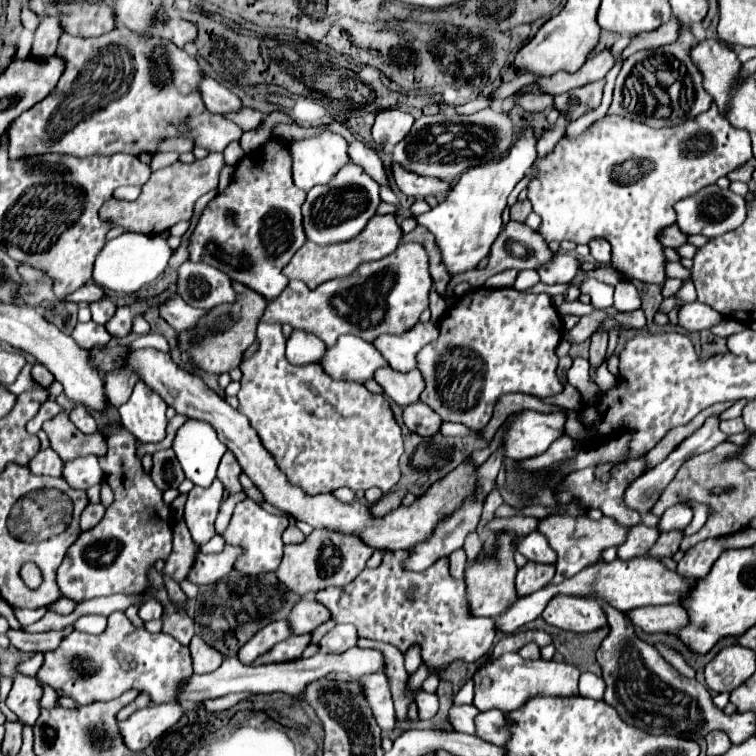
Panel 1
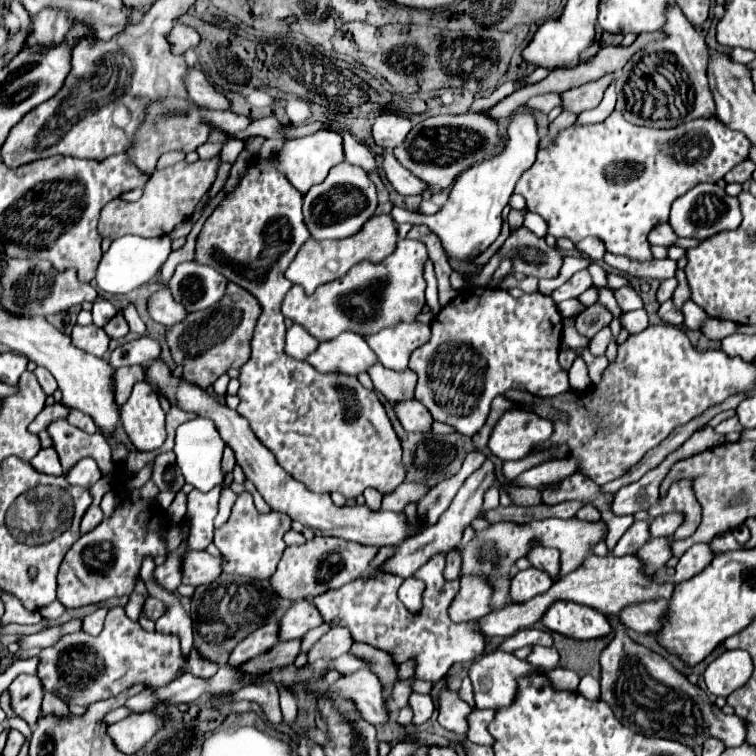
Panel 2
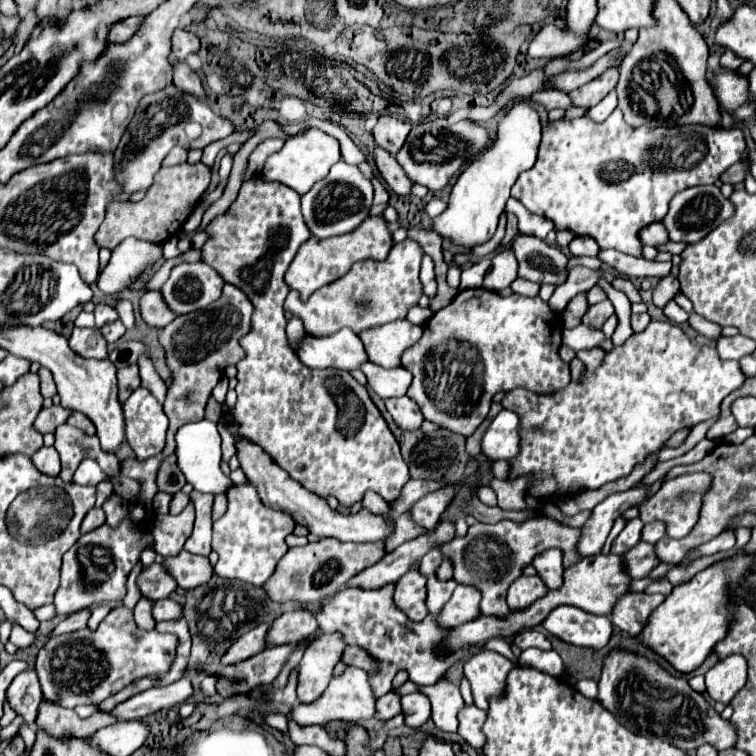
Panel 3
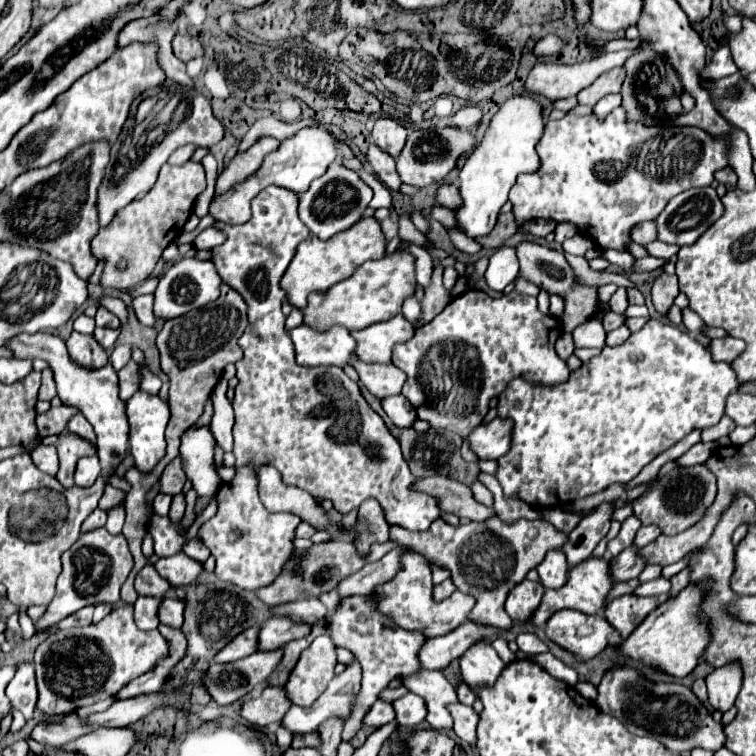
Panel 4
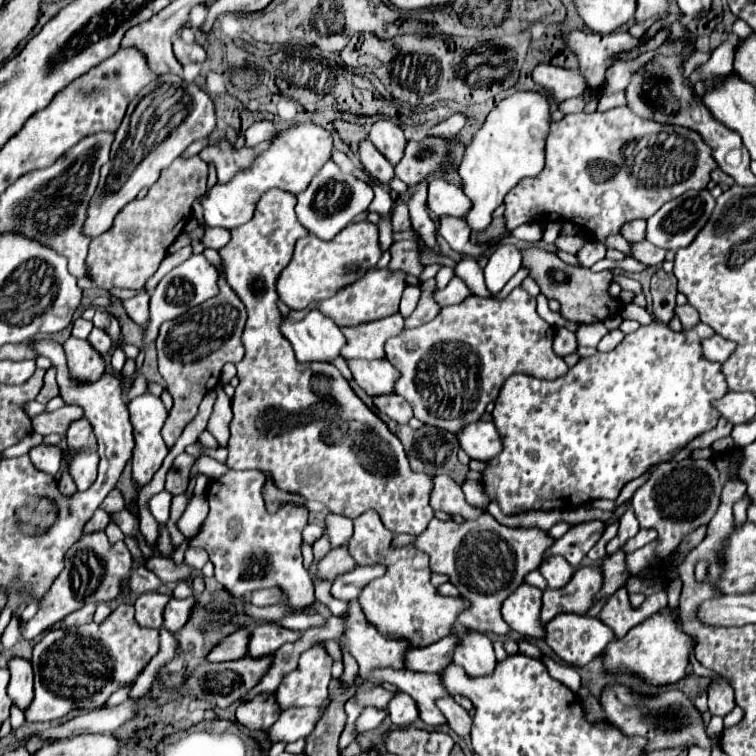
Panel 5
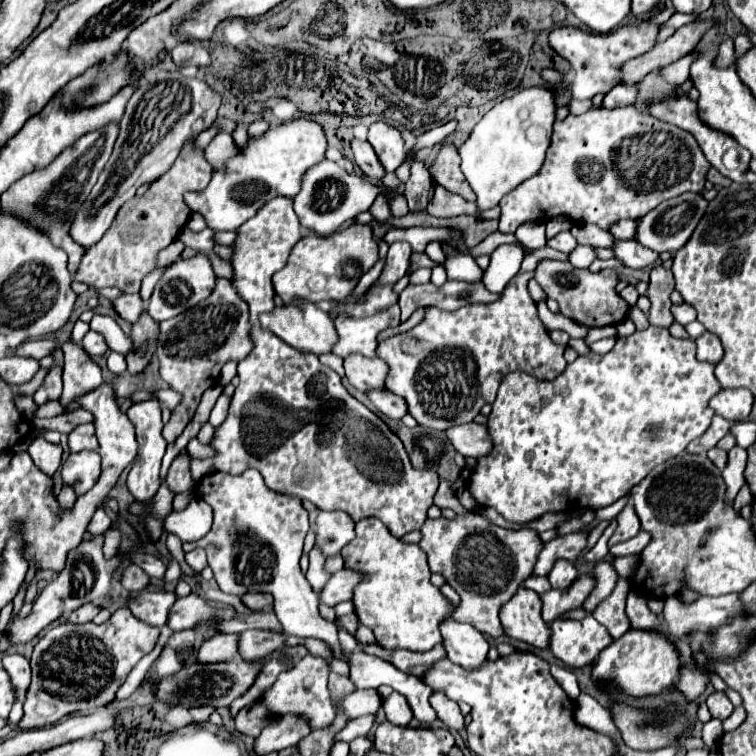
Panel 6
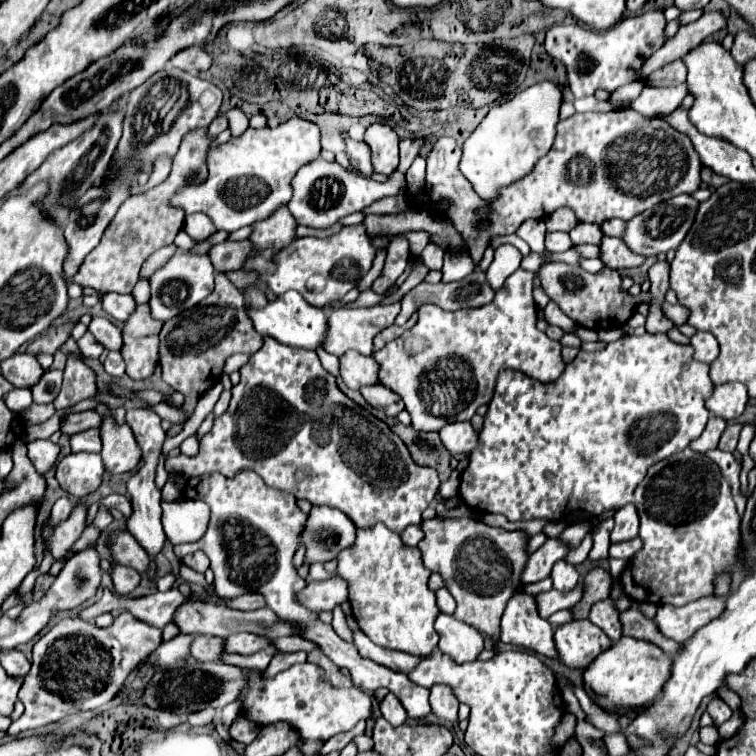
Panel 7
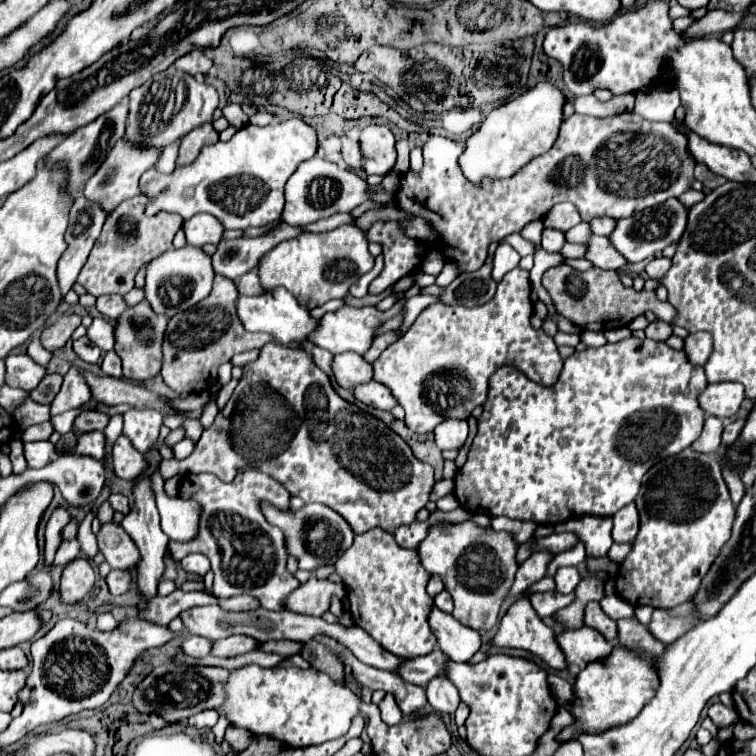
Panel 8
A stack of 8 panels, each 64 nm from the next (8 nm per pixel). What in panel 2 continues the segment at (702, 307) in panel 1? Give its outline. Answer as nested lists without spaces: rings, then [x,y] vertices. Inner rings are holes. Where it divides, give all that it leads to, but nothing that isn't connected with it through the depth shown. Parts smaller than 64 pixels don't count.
[[[686,300],[686,302],[684,302],[682,312],[684,312],[684,316],[686,316],[684,324],[686,324],[690,330],[698,330],[700,324],[702,324],[704,320],[708,320],[708,314],[706,314],[698,304],[694,304],[692,300]]]

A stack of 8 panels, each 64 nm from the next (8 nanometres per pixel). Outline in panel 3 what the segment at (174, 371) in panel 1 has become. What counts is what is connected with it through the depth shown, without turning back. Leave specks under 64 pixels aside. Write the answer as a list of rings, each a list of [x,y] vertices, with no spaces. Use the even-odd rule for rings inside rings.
[[[236,436],[236,440],[238,440],[236,448],[238,448],[240,466],[246,474],[246,478],[256,486],[260,500],[268,508],[290,514],[296,520],[296,524],[306,526],[316,536],[332,536],[342,542],[376,542],[376,540],[386,540],[392,534],[392,518],[384,520],[364,508],[358,514],[338,514],[326,504],[324,498],[316,496],[316,494],[304,490],[300,484],[296,484],[296,480],[292,480],[278,464],[274,464],[272,458],[268,454],[264,454],[256,444],[252,444],[248,440],[240,440],[238,436]]]

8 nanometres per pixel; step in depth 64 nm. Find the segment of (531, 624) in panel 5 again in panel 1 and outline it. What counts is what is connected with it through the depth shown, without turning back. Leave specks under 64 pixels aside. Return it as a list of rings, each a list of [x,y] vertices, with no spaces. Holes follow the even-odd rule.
[[[528,562],[516,574],[516,594],[518,596],[530,596],[532,592],[546,588],[550,584],[552,576],[554,576],[554,568]]]

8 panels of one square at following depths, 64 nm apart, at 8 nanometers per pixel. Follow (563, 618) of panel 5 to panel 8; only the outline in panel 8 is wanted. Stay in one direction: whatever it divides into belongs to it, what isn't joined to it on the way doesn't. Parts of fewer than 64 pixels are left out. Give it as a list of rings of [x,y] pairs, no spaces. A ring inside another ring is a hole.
[[[580,628],[576,632],[562,632],[558,636],[558,644],[566,654],[570,666],[578,666],[580,670],[586,668],[590,662],[606,662],[610,656],[614,642],[604,640],[600,632],[592,632],[592,628]]]

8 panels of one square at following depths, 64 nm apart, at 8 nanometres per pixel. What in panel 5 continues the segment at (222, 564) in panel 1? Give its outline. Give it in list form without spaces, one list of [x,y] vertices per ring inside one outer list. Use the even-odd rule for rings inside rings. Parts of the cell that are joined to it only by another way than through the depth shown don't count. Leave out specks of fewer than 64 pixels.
[[[152,556],[144,562],[144,566],[154,572],[164,584],[178,584],[178,582],[184,582],[188,580],[190,576],[190,568],[186,564],[180,564],[176,566],[172,562],[172,558],[164,558],[164,556]]]

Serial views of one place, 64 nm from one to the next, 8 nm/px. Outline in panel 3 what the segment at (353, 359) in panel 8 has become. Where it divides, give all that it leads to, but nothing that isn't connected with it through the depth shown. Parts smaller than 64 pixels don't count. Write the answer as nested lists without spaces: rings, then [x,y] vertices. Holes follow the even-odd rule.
[[[364,362],[360,366],[364,372],[368,386],[380,396],[380,398],[396,398],[404,396],[408,390],[408,384],[412,382],[412,374],[404,368],[380,368],[372,362]]]

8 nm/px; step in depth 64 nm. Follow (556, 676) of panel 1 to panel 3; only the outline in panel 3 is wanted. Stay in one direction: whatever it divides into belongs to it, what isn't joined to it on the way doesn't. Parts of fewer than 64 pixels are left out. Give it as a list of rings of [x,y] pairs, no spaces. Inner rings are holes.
[[[480,648],[480,650],[474,650],[466,660],[464,660],[464,676],[468,678],[470,686],[472,686],[472,694],[474,694],[474,704],[482,710],[488,708],[488,696],[498,696],[502,690],[504,690],[504,676],[512,670],[512,664],[510,660],[506,660],[504,656],[500,656],[498,652],[492,652],[492,650],[486,650],[486,648]]]

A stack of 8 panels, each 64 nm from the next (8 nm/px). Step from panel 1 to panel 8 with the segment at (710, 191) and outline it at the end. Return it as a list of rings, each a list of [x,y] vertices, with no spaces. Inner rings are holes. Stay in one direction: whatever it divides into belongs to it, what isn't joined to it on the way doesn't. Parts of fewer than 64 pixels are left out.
[[[672,198],[672,200],[666,200],[664,204],[646,208],[644,212],[636,212],[636,216],[616,220],[616,228],[612,230],[608,240],[614,246],[614,250],[626,258],[628,264],[634,264],[644,258],[658,256],[668,244],[678,242],[686,228],[686,218],[688,218],[688,208],[682,206],[676,198]]]

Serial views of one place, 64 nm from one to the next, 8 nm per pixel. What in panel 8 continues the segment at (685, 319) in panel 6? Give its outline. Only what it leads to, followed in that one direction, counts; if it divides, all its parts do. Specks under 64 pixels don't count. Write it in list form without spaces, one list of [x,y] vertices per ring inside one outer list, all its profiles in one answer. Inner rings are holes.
[[[558,264],[544,272],[542,286],[548,290],[556,306],[556,312],[568,318],[570,322],[578,324],[582,330],[606,332],[610,328],[622,328],[628,326],[628,314],[632,322],[636,316],[644,316],[648,310],[664,322],[672,322],[672,316],[676,316],[676,312],[672,312],[672,306],[668,302],[660,302],[652,290],[638,292],[634,288],[624,288],[624,284],[618,278],[618,272],[608,272],[600,268],[576,272],[566,264]]]

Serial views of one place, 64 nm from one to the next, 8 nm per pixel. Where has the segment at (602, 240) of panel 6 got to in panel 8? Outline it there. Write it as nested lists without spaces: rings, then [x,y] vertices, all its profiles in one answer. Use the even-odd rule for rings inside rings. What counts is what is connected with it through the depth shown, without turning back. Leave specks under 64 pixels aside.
[[[580,222],[580,224],[572,226],[570,230],[566,230],[566,232],[564,232],[564,236],[566,236],[566,240],[568,240],[568,242],[576,242],[576,244],[586,242],[586,240],[588,240],[588,236],[590,236],[588,222]]]

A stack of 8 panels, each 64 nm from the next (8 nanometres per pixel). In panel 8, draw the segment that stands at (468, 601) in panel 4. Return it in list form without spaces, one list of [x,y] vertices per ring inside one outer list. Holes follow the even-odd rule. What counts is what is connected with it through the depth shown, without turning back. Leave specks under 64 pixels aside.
[[[372,528],[354,536],[354,544],[338,558],[334,568],[344,580],[356,626],[364,628],[384,650],[398,658],[416,658],[432,652],[436,636],[428,628],[428,612],[434,600],[426,592],[430,574],[424,572],[416,550],[400,548],[392,534]]]

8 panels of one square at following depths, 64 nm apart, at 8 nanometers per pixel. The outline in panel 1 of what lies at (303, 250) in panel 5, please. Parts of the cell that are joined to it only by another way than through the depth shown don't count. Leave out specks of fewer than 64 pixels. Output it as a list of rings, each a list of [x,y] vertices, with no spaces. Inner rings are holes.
[[[394,214],[374,216],[368,222],[368,226],[364,228],[364,232],[360,232],[360,236],[356,236],[354,240],[340,242],[340,244],[328,244],[328,246],[318,246],[314,242],[306,242],[294,254],[290,264],[284,268],[284,276],[288,280],[302,280],[304,284],[308,284],[310,290],[314,290],[322,282],[328,282],[328,280],[334,280],[334,278],[344,278],[344,276],[352,274],[364,262],[382,260],[384,256],[392,254],[396,244],[400,242],[400,238],[402,238],[402,230],[400,230]]]

